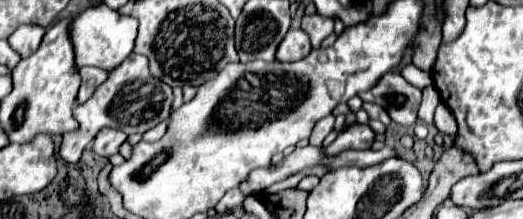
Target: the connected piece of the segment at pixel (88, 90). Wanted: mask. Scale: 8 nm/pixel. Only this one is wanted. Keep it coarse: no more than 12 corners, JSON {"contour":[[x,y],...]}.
{"contour":[[79,68],[83,82],[77,102],[83,104],[95,88],[107,80],[107,72],[99,68]]}

